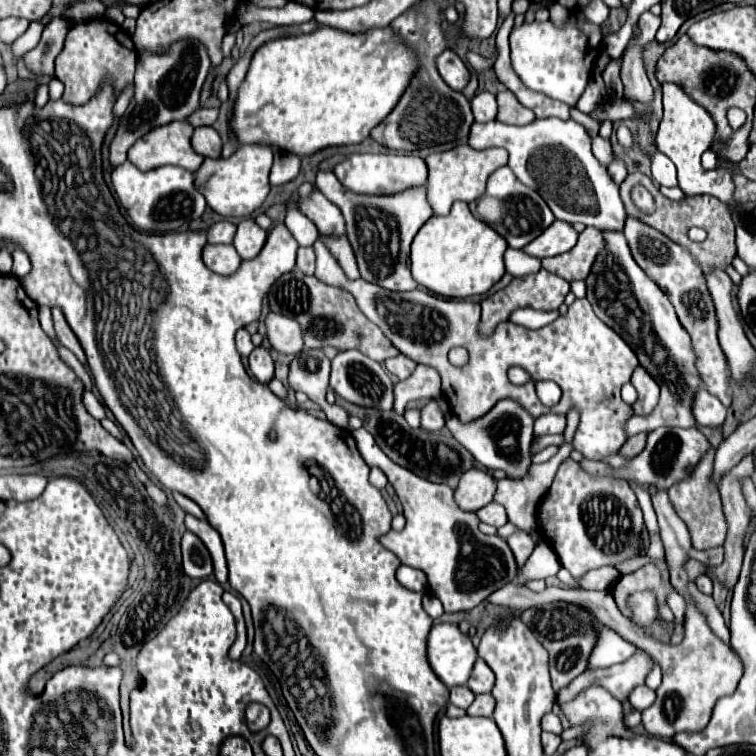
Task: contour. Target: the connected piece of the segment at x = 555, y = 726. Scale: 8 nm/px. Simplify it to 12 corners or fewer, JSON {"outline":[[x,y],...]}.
{"outline":[[546,713],[540,721],[542,731],[560,735],[562,725],[554,713]]}

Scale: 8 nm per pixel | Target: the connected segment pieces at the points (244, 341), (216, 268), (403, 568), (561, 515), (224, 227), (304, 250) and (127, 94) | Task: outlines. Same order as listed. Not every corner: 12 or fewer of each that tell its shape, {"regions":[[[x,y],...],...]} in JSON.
{"regions":[[[246,329],[236,333],[236,349],[242,359],[252,353],[250,333]],[[204,245],[204,265],[232,275],[240,255],[232,245]],[[400,565],[398,581],[416,592],[426,592],[427,578],[419,569]],[[560,465],[538,505],[574,579],[642,555],[628,483]],[[218,221],[208,227],[208,243],[232,243],[236,225]],[[312,247],[298,249],[296,265],[314,275],[316,255]],[[134,85],[127,87],[114,104],[115,117],[121,117],[134,95]]]}

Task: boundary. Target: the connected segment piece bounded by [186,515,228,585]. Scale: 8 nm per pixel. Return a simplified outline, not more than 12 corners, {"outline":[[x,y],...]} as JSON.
{"outline":[[186,515],[186,527],[208,547],[214,577],[228,581],[224,547],[218,531],[204,519]]}

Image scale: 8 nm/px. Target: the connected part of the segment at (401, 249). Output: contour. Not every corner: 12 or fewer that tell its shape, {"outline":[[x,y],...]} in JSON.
{"outline":[[332,171],[316,187],[340,207],[360,277],[412,291],[408,257],[432,217],[426,185],[360,195]]}

